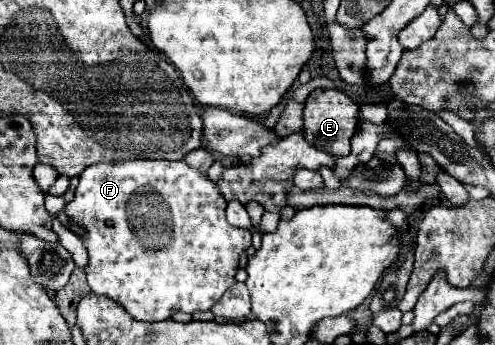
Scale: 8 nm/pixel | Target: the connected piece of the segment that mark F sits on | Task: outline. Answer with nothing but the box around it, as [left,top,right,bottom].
[65,159,251,323]

